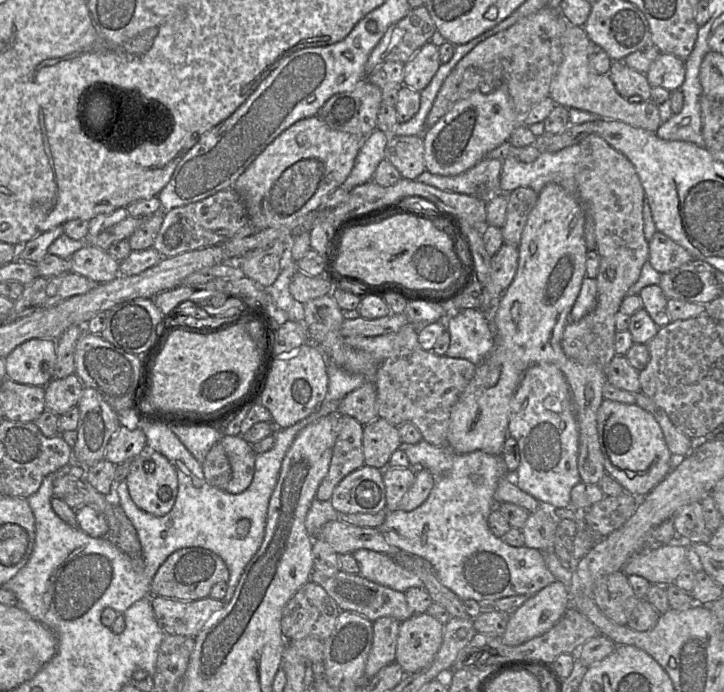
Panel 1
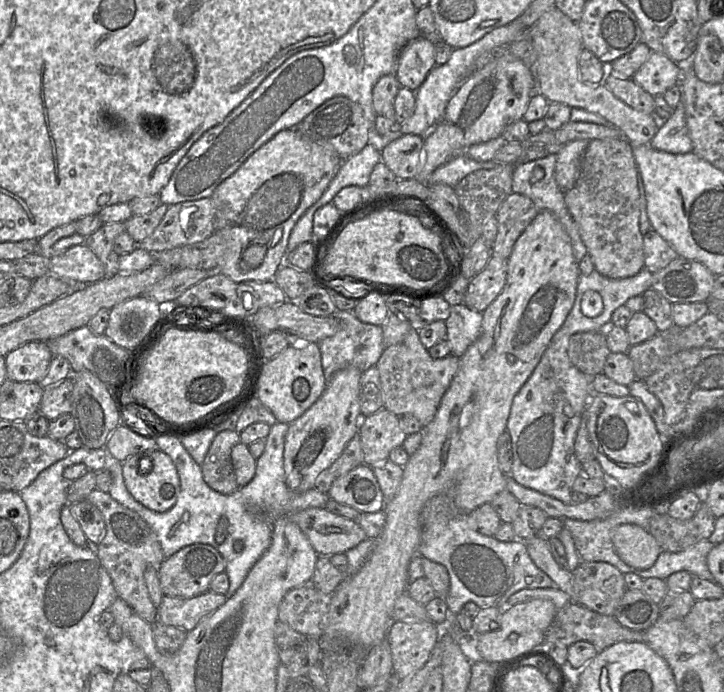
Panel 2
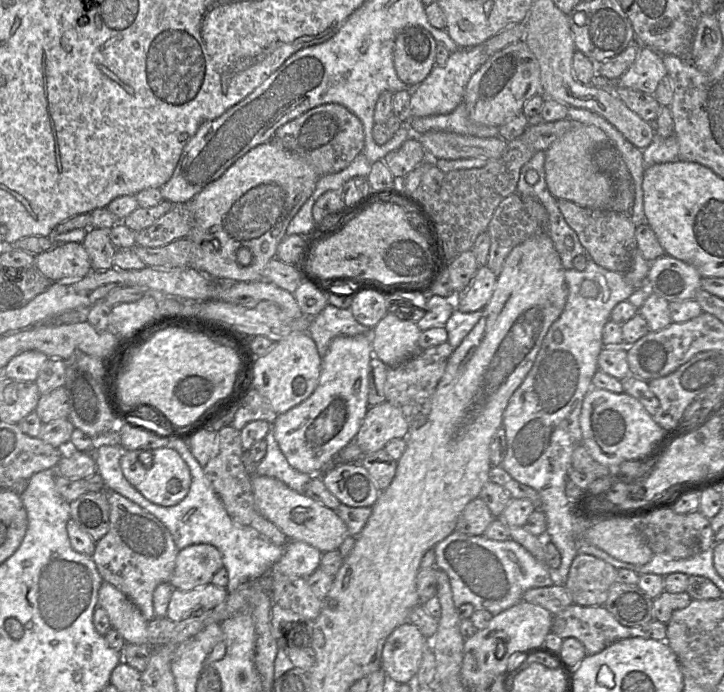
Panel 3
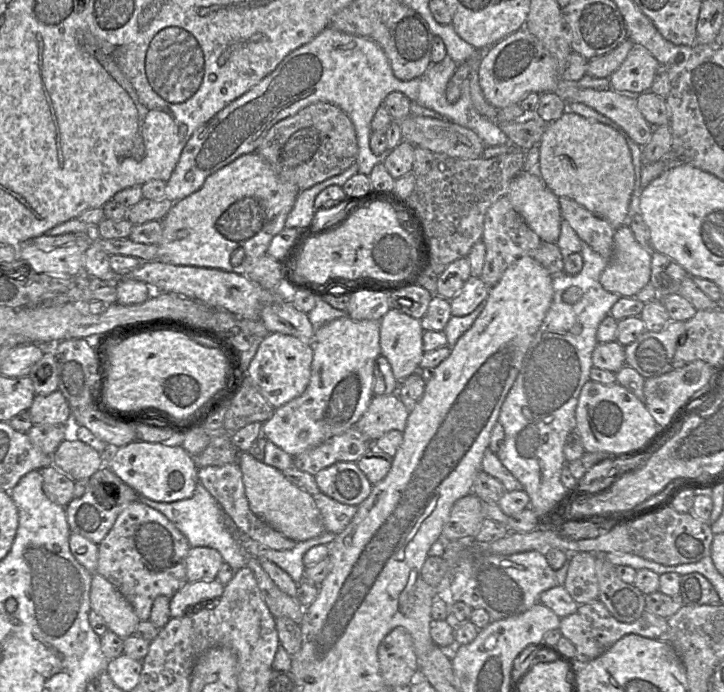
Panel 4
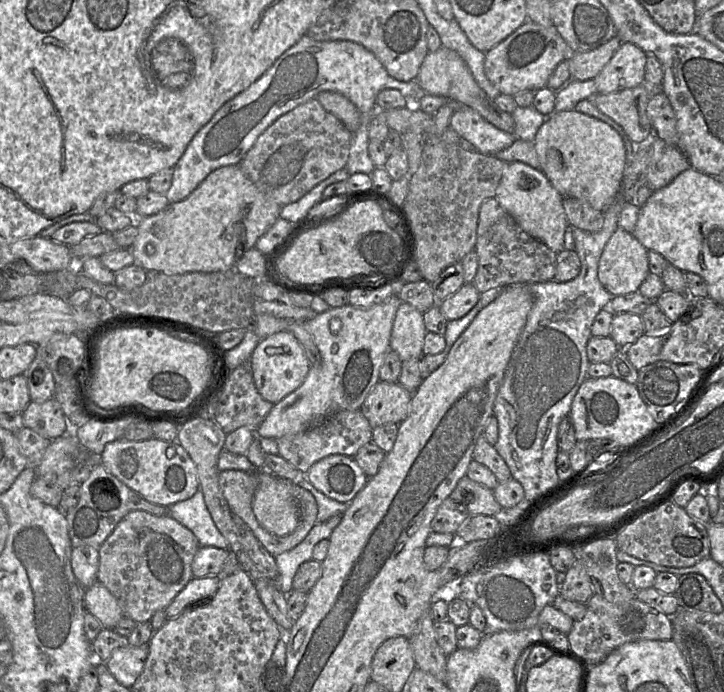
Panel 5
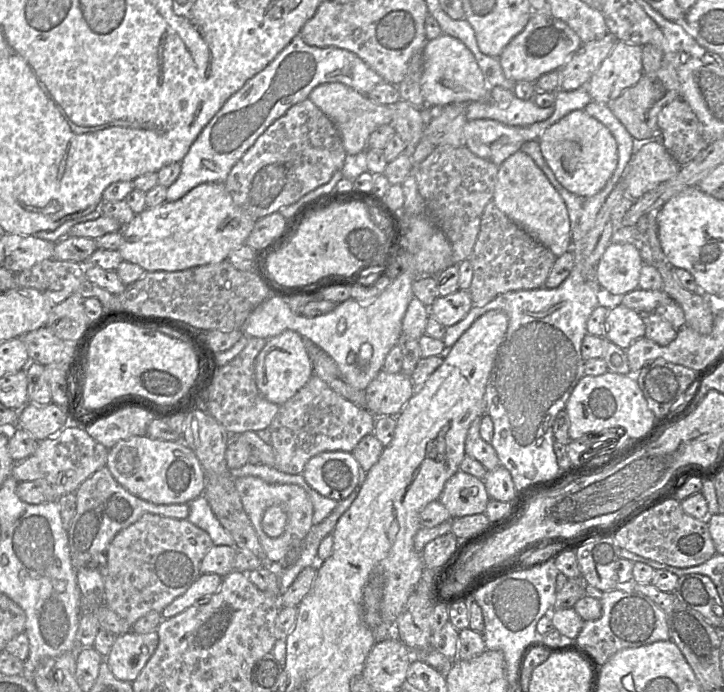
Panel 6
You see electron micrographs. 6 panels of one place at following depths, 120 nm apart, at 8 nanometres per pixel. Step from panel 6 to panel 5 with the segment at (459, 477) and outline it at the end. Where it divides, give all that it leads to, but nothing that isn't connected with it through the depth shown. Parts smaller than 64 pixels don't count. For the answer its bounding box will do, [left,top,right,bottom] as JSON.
[449,475,502,516]

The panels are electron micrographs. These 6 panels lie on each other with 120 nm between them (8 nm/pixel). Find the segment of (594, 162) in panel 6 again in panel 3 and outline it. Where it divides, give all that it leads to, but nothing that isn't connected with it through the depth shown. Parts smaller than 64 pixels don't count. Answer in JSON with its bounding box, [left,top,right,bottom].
[545,122,635,214]

